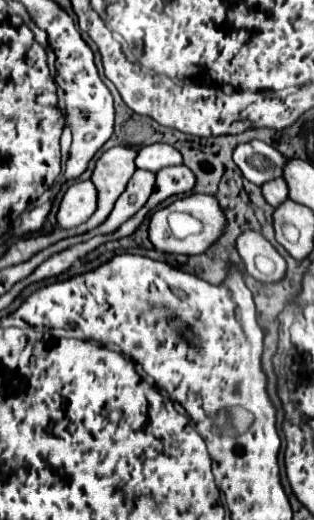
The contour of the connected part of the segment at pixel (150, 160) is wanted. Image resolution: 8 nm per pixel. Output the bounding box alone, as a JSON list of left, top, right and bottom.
[135,144,181,172]

